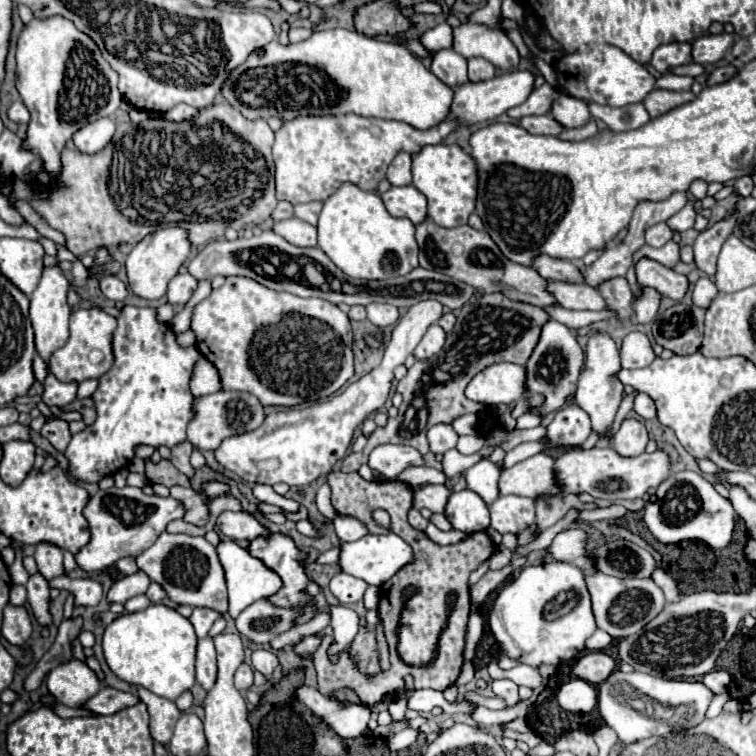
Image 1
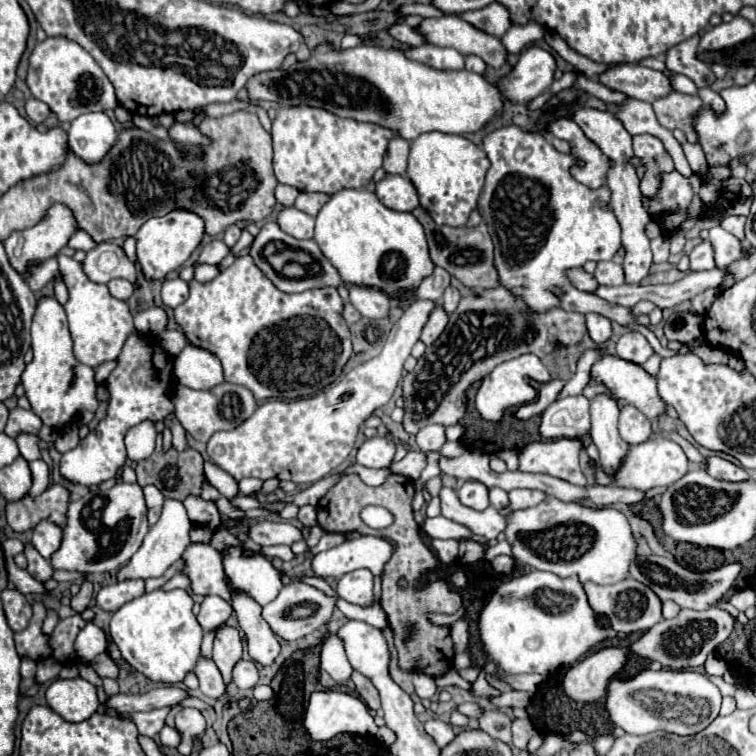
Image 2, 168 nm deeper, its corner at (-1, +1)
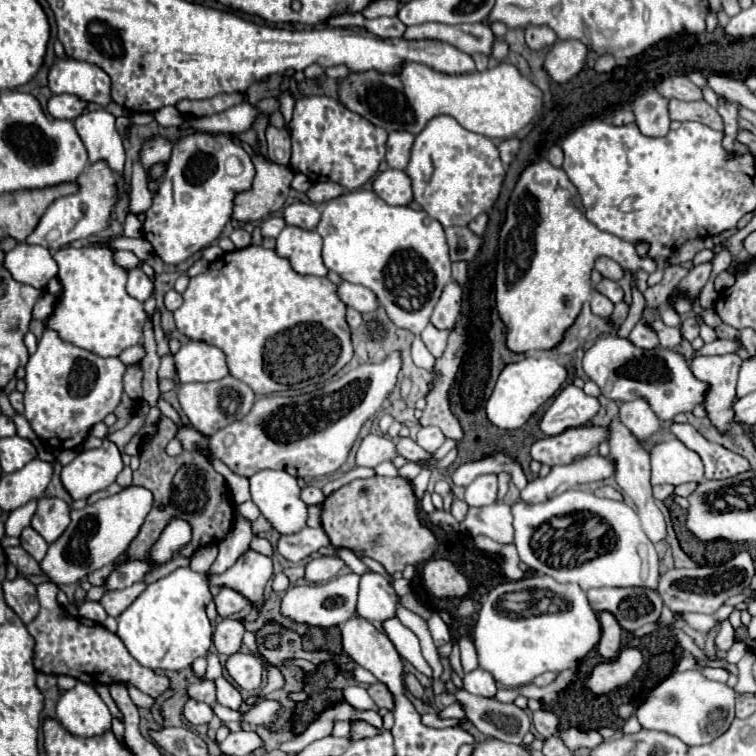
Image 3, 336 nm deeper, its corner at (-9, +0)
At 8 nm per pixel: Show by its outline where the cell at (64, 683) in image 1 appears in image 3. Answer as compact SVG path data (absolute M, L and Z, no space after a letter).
M77 682L75 688L67 690L59 702L57 702L57 720L61 722L61 726L73 734L73 736L81 736L81 738L91 738L91 736L101 736L103 732L111 730L111 712L105 706L105 702L101 700L101 696L97 694L97 690L91 684L85 682Z

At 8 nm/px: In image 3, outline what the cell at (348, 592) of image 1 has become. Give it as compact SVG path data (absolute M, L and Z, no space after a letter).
M369 572L361 576L359 602L357 602L357 614L361 618L373 622L385 622L397 616L397 604L399 604L397 592L381 574Z

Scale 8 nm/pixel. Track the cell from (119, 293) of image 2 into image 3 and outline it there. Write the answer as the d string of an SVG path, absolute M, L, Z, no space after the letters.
M133 268L129 272L127 292L129 292L129 296L133 296L137 300L147 300L153 294L153 282L141 268Z

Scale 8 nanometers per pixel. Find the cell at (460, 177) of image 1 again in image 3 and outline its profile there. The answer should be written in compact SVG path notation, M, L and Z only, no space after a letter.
M435 116L415 136L411 160L405 168L411 178L413 198L421 208L443 226L467 226L475 216L489 212L495 204L505 168L499 160L497 146L475 132L465 130L453 116Z

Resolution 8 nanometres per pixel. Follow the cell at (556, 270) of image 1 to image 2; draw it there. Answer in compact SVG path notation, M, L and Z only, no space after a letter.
M573 267L573 269L567 269L567 279L573 287L577 287L579 291L593 291L597 289L597 281L591 273L587 273L585 269L581 267Z

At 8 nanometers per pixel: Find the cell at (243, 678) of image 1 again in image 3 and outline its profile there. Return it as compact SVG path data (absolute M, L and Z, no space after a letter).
M235 652L235 656L229 656L225 660L225 670L245 690L255 690L261 686L263 666L253 654Z

